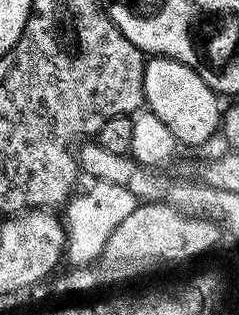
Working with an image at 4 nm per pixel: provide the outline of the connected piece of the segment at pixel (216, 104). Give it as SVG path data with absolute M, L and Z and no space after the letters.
M149 57L144 65L143 92L147 109L174 133L177 143L200 146L215 132L217 135L222 124L221 99L188 65L168 57Z

